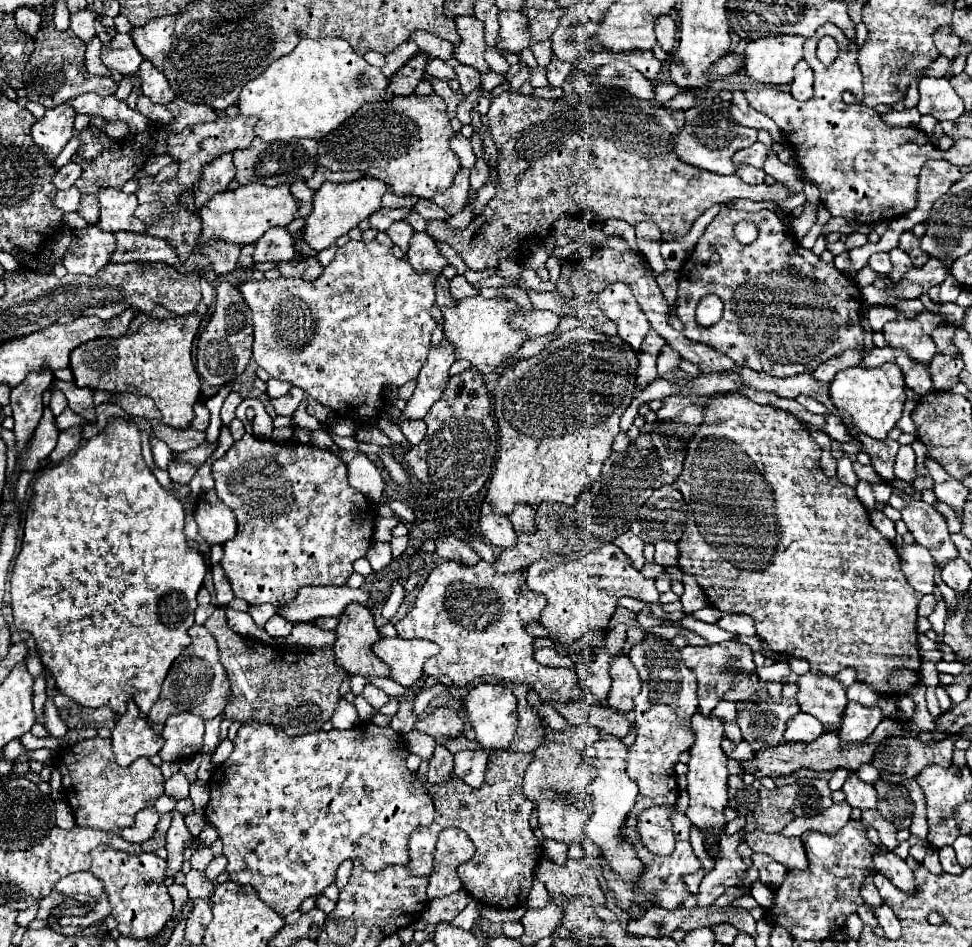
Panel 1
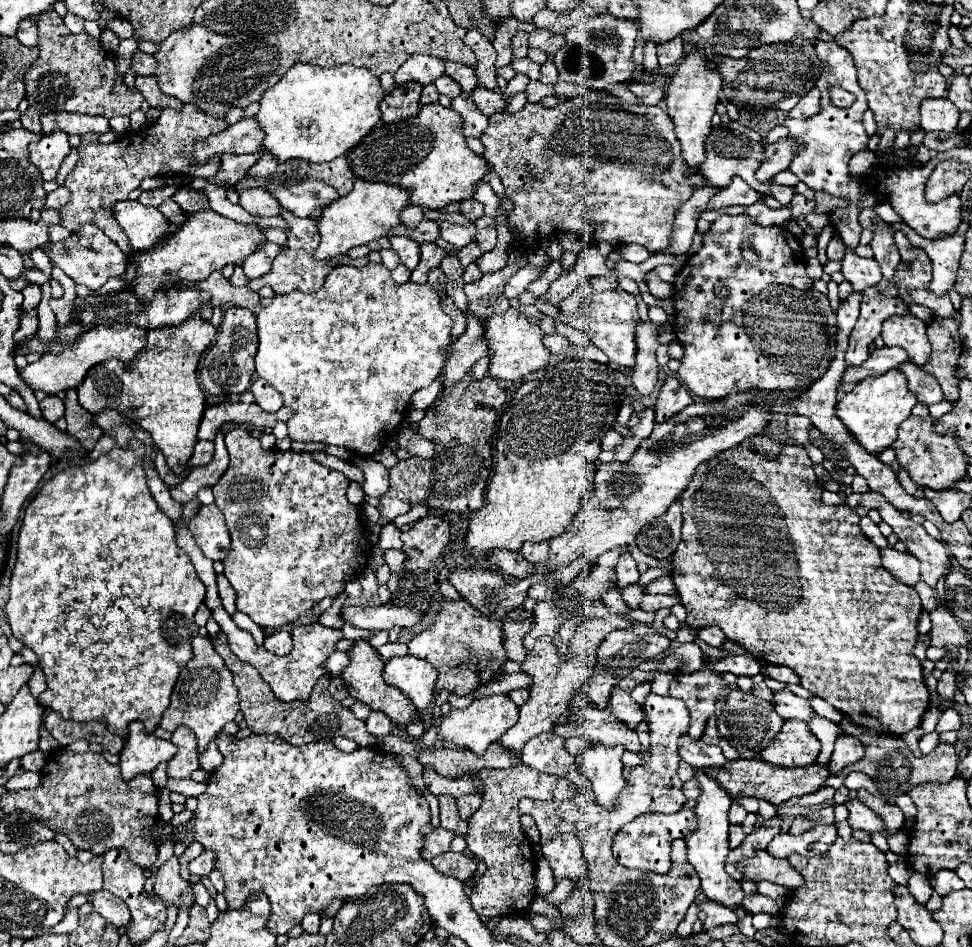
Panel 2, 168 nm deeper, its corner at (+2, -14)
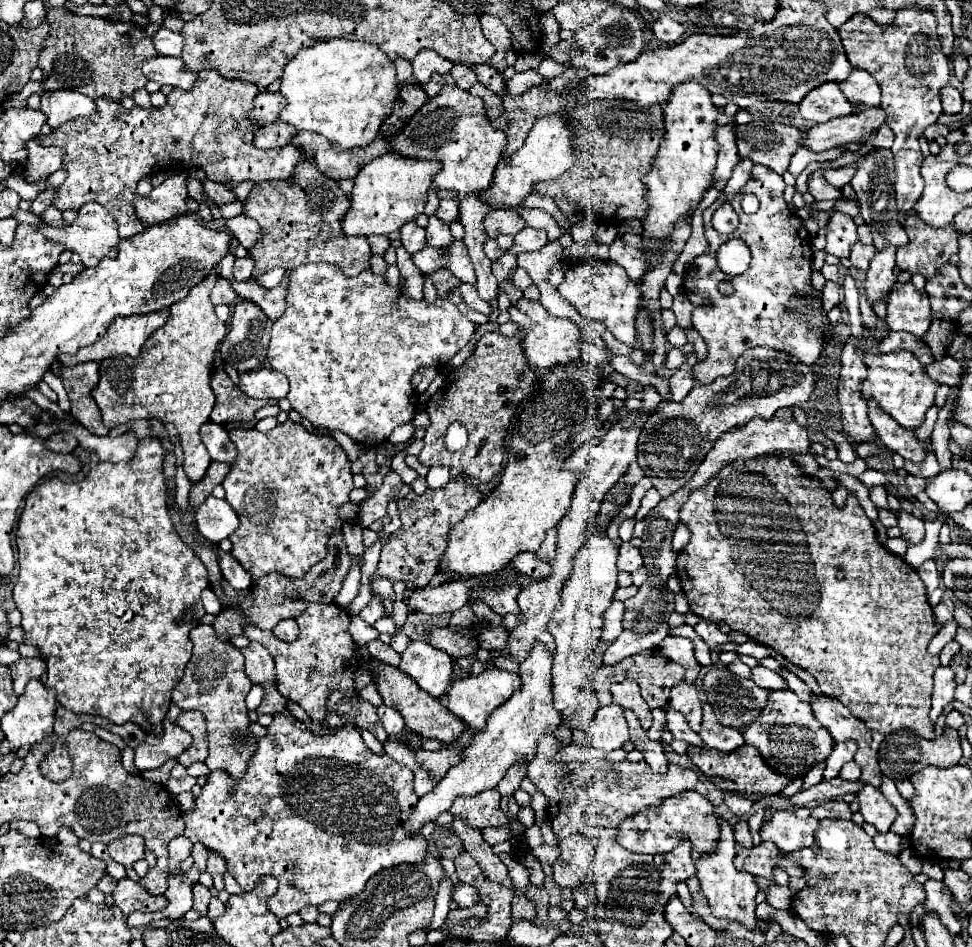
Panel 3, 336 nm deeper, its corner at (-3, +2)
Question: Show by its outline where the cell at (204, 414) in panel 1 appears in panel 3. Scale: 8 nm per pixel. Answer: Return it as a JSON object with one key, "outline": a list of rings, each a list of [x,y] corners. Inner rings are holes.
{"outline":[[[215,370],[211,374],[211,388],[217,396],[217,404],[211,412],[211,420],[215,424],[251,424],[255,412],[261,406],[275,404],[275,400],[257,400],[245,396],[225,374],[225,370]]]}

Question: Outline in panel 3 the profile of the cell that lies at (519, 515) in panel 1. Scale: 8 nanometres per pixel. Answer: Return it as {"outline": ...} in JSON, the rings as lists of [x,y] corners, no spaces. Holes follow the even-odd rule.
{"outline":[[[551,528],[541,544],[541,548],[537,550],[537,556],[545,562],[551,562],[555,558],[555,552],[557,552],[557,530]]]}

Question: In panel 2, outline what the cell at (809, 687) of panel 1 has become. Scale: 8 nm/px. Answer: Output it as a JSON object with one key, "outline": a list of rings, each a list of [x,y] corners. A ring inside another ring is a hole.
{"outline":[[[782,690],[782,692],[774,692],[774,708],[776,712],[786,718],[786,720],[802,720],[802,722],[810,722],[810,718],[814,716],[814,710],[810,706],[808,700]]]}

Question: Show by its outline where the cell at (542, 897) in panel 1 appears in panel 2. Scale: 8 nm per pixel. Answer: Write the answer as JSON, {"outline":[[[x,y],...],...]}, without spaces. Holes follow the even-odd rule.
{"outline":[[[540,858],[536,867],[536,888],[538,890],[552,890],[554,884],[556,882],[554,882],[554,876],[552,876],[548,862],[544,858]]]}

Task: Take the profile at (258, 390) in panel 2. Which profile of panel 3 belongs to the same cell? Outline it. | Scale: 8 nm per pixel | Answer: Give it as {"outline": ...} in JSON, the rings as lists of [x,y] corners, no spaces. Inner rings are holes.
{"outline":[[[259,368],[253,372],[239,374],[237,386],[243,390],[243,394],[253,398],[285,398],[289,392],[289,380],[285,376],[271,372],[271,368]]]}

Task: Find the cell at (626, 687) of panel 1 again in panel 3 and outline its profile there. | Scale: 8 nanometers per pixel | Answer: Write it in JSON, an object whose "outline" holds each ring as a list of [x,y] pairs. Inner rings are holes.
{"outline":[[[633,680],[613,684],[611,694],[613,694],[615,704],[619,704],[621,708],[629,708],[629,710],[633,710],[637,714],[637,718],[639,718],[639,722],[641,722],[641,726],[645,730],[651,728],[651,710],[647,706],[647,702],[641,698],[639,686]]]}

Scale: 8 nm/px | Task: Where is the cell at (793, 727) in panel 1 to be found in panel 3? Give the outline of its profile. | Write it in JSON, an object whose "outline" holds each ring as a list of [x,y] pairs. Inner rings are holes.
{"outline":[[[789,688],[769,690],[767,704],[765,704],[765,708],[761,708],[761,714],[749,726],[741,728],[739,732],[743,734],[747,744],[751,744],[759,750],[759,754],[767,766],[771,766],[775,772],[781,772],[789,778],[807,774],[809,768],[823,762],[835,746],[835,740],[829,734],[829,730],[821,728],[821,724],[813,716],[809,702],[803,702]]]}

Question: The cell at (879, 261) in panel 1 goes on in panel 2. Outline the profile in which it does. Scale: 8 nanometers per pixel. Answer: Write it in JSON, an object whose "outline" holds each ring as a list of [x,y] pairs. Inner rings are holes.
{"outline":[[[850,248],[845,252],[844,262],[842,262],[842,274],[854,286],[854,290],[858,290],[858,292],[862,292],[870,286],[876,286],[882,280],[880,266],[876,264],[876,260],[860,258]]]}

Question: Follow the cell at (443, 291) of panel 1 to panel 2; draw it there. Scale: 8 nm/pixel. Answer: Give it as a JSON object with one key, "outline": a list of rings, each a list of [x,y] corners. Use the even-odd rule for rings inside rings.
{"outline":[[[452,306],[452,308],[448,310],[448,314],[452,316],[452,322],[454,322],[454,326],[452,326],[452,336],[458,338],[460,332],[464,332],[464,328],[466,328],[466,316],[460,314],[460,310],[458,310],[456,306]]]}

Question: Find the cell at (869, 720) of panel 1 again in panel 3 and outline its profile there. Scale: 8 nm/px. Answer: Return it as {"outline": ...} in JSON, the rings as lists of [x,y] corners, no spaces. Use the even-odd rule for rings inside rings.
{"outline":[[[853,740],[835,744],[833,752],[831,752],[829,758],[825,760],[825,774],[823,774],[823,778],[825,778],[825,780],[837,778],[837,776],[839,776],[839,770],[843,768],[843,764],[851,762],[853,756],[855,756],[855,752],[857,752],[857,744],[853,744]]]}

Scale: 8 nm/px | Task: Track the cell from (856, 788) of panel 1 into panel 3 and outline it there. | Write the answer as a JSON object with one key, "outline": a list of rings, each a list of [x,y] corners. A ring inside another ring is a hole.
{"outline":[[[865,786],[861,790],[861,796],[857,796],[857,798],[861,804],[859,812],[863,814],[865,822],[875,826],[879,834],[889,832],[891,824],[897,818],[897,810],[891,802],[887,802],[887,798],[881,794],[881,790],[873,788],[873,786]]]}

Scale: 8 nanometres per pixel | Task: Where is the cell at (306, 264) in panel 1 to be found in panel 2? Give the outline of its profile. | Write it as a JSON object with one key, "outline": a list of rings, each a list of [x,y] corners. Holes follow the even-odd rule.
{"outline":[[[284,210],[282,212],[282,218],[290,224],[290,230],[286,232],[288,234],[288,242],[282,246],[282,250],[280,250],[280,254],[276,256],[276,260],[272,262],[272,270],[266,274],[266,276],[262,276],[262,278],[256,278],[256,280],[250,280],[250,288],[252,290],[260,290],[262,286],[272,286],[272,290],[276,292],[276,294],[290,294],[290,292],[302,292],[302,294],[306,294],[306,292],[318,292],[320,288],[322,288],[322,284],[324,284],[324,280],[326,280],[326,276],[330,274],[330,270],[332,270],[332,262],[330,260],[322,260],[322,262],[316,262],[316,260],[312,260],[312,252],[318,248],[318,244],[320,244],[320,236],[318,236],[318,222],[314,220],[314,218],[296,218],[296,216],[292,216],[292,212],[288,212],[288,210]]]}

